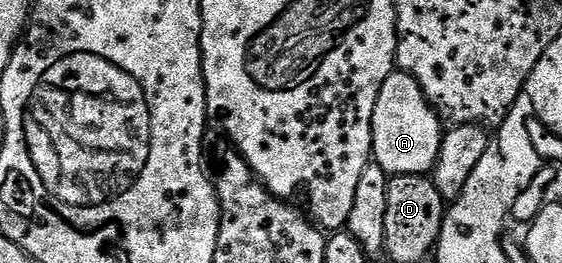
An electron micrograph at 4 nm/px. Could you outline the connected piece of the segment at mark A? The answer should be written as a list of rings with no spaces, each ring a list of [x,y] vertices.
[[[394,69],[379,97],[373,114],[372,158],[385,170],[386,175],[429,175],[437,164],[443,120],[427,101],[423,89],[406,71]]]

